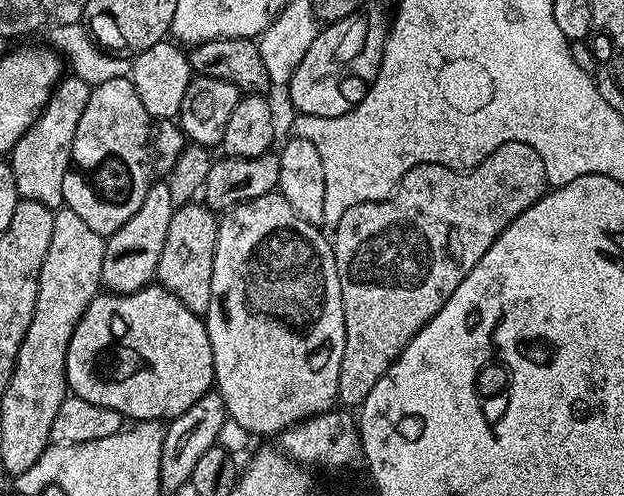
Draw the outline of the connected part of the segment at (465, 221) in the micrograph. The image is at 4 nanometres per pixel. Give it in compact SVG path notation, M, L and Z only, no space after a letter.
M507 142L503 146L499 146L499 150L491 153L483 163L476 164L468 170L445 168L441 164L416 164L414 168L407 170L407 174L398 182L396 188L393 189L393 195L374 204L351 206L351 210L347 210L347 214L343 214L343 218L339 218L331 236L331 243L335 254L335 270L339 274L339 286L343 298L343 318L345 319L345 345L343 346L343 362L339 366L337 398L346 409L360 409L367 394L371 394L371 390L375 390L375 382L379 382L379 378L383 378L383 374L387 374L390 364L408 346L411 338L415 338L415 334L419 334L419 330L423 330L423 326L427 326L427 322L431 322L431 318L435 318L435 314L439 314L439 310L443 310L447 298L451 298L451 294L455 294L455 290L459 290L459 282L463 282L463 278L467 278L467 274L471 274L471 270L475 270L479 258L483 258L483 254L487 254L487 250L491 250L491 246L499 238L499 234L503 230L507 230L507 226L511 222L515 222L515 218L519 218L519 214L523 214L531 205L539 202L546 191L543 158L539 158L539 154L535 154L535 150L523 142Z

